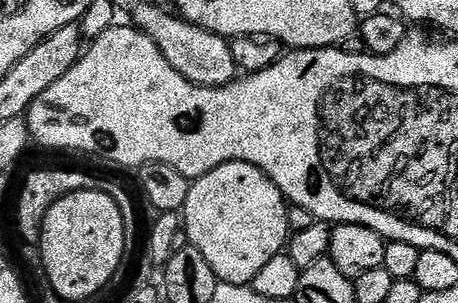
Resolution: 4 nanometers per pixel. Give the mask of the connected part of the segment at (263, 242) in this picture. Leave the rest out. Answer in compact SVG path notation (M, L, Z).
M227 162L214 168L209 174L195 179L194 193L186 196L182 211L182 230L189 246L196 246L202 252L206 264L214 268L217 279L226 284L246 286L252 283L254 276L274 256L278 256L290 237L288 229L288 208L282 191L267 178L254 164L245 162Z

